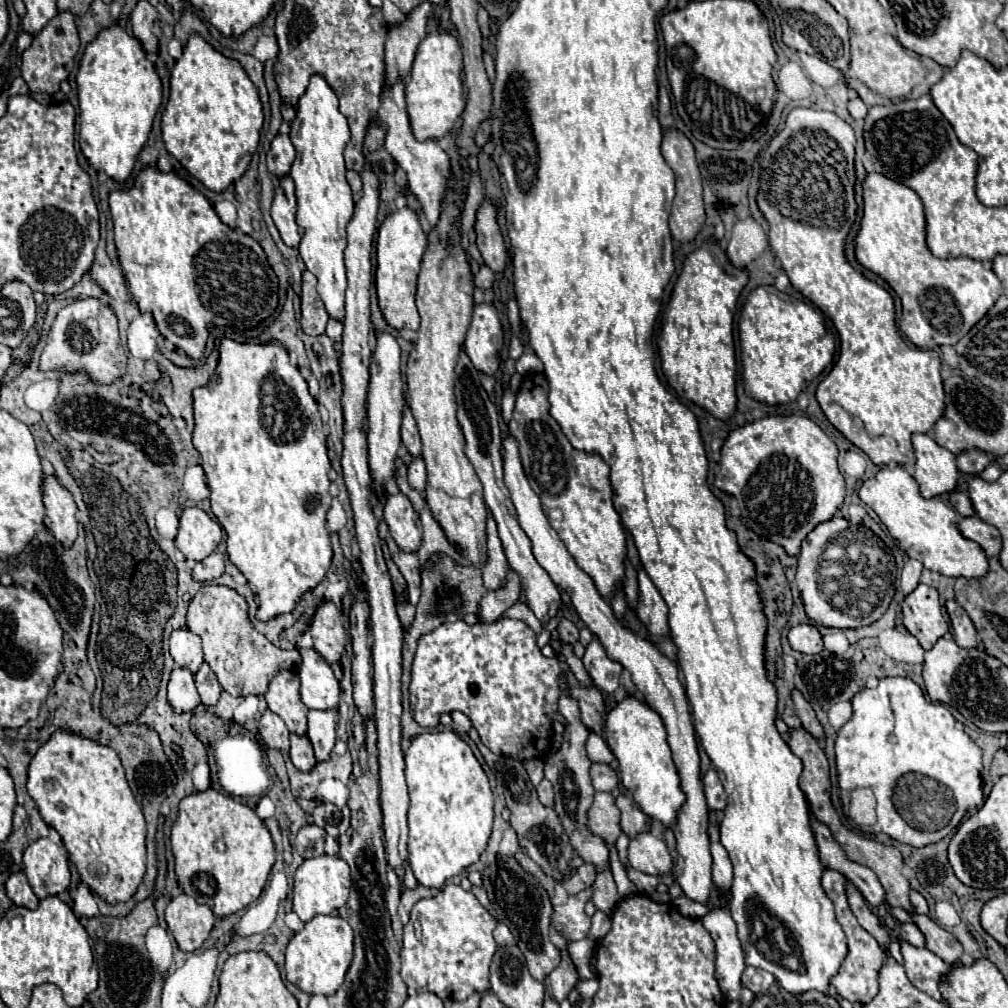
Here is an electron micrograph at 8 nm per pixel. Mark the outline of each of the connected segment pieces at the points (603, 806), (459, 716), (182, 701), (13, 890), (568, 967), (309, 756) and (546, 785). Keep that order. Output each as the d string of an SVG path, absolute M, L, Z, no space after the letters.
M595 793L593 805L587 813L589 831L605 841L607 847L615 845L617 837L621 835L619 829L619 809L615 807L613 795L609 793Z
M453 711L451 713L451 719L453 719L453 731L455 733L459 733L459 735L465 735L467 731L469 731L469 727L471 727L471 721L463 715L463 713L457 713L457 711Z
M181 667L173 669L169 685L167 685L167 697L169 697L169 703L173 705L173 709L179 713L191 711L199 705L201 699L195 689L193 673L189 673L189 669L181 669Z
M23 871L13 873L5 881L5 891L7 891L7 897L15 905L23 905L23 907L29 907L29 909L37 909L37 905L39 905L39 899L33 895L33 891L31 891L31 887L29 887L27 877L25 877Z
M561 949L561 965L545 979L545 989L549 989L549 993L553 995L553 999L563 1001L569 991L577 985L577 969L569 957L567 949Z
M295 733L291 735L289 755L291 755L293 765L301 771L309 771L317 763L315 753L313 753L313 745L311 745L307 735L295 735Z
M543 779L543 781L539 783L537 793L539 793L539 801L541 801L543 805L553 805L553 785L551 785L547 779Z

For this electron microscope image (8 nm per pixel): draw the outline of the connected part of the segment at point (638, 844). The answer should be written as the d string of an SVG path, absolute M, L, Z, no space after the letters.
M641 833L629 843L629 861L633 869L649 875L663 875L673 869L665 841L653 833Z

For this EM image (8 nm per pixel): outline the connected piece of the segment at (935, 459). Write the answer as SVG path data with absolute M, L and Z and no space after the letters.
M913 435L913 447L917 455L915 481L921 487L923 497L941 497L955 491L959 481L957 457L939 447L931 435Z

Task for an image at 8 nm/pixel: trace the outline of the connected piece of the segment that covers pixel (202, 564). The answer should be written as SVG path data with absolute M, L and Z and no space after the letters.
M219 551L211 553L209 557L205 557L205 561L199 561L195 563L193 567L193 577L197 581L213 581L217 577L221 577L225 571L225 561L223 561L223 555Z

